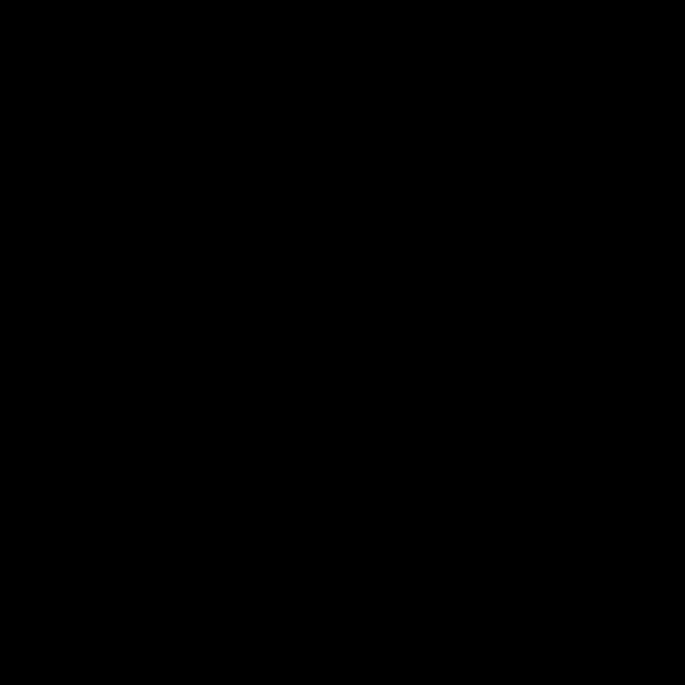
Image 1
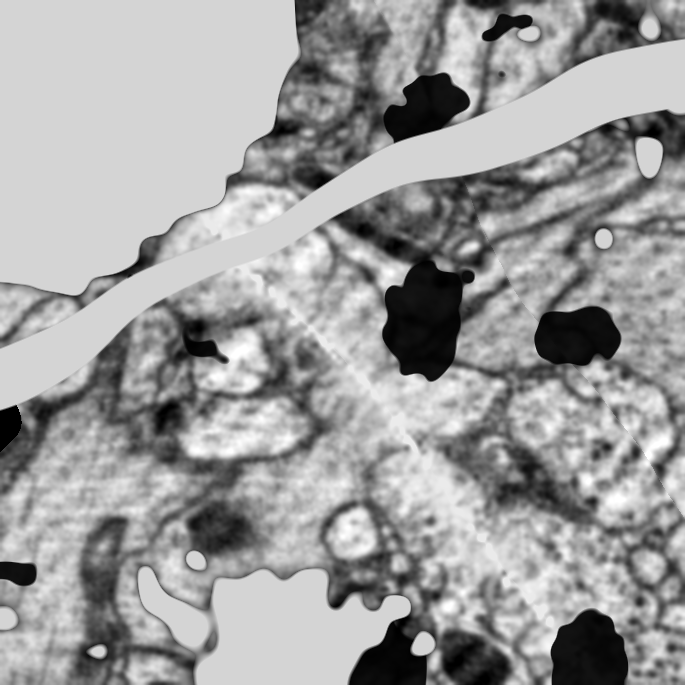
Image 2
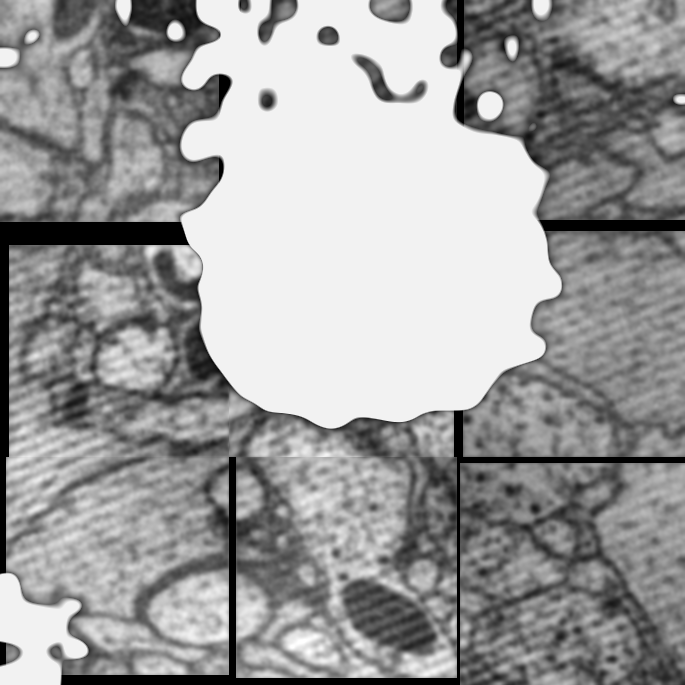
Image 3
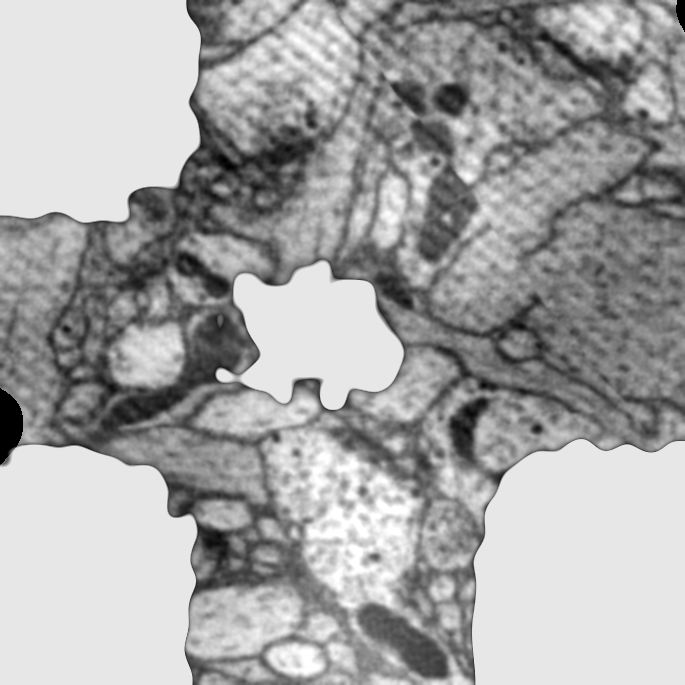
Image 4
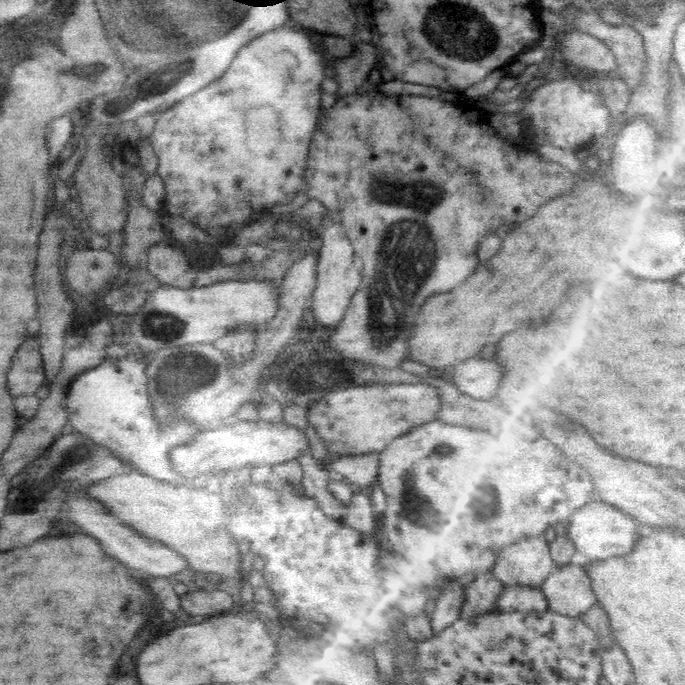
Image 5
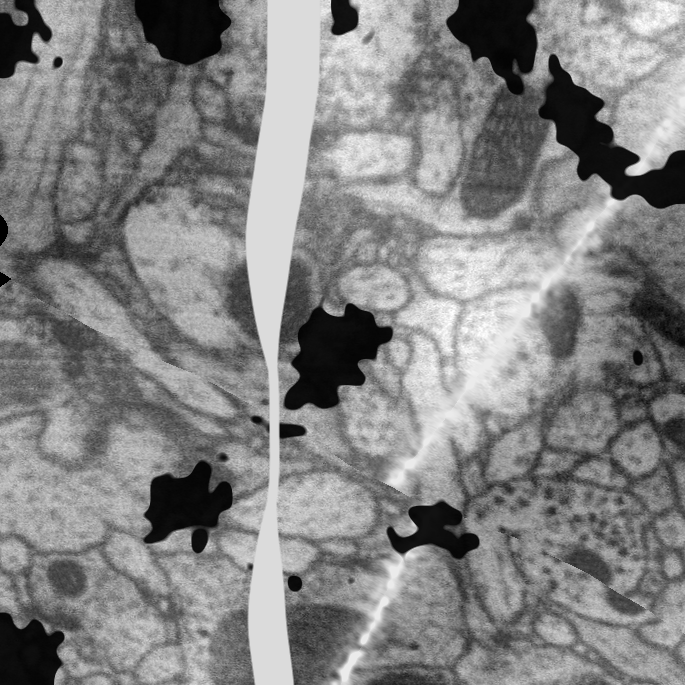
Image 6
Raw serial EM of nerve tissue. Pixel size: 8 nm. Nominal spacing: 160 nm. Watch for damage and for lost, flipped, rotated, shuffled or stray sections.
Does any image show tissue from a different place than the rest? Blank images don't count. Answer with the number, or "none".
none

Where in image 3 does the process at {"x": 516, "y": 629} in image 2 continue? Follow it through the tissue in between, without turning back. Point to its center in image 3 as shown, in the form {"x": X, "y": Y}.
{"x": 422, "y": 574}

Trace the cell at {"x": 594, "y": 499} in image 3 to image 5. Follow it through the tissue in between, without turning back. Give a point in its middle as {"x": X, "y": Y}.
{"x": 602, "y": 531}

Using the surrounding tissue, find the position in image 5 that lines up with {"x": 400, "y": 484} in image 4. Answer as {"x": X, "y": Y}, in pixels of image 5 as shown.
{"x": 349, "y": 537}

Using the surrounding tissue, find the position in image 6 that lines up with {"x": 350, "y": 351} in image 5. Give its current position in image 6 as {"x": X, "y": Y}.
{"x": 445, "y": 211}

